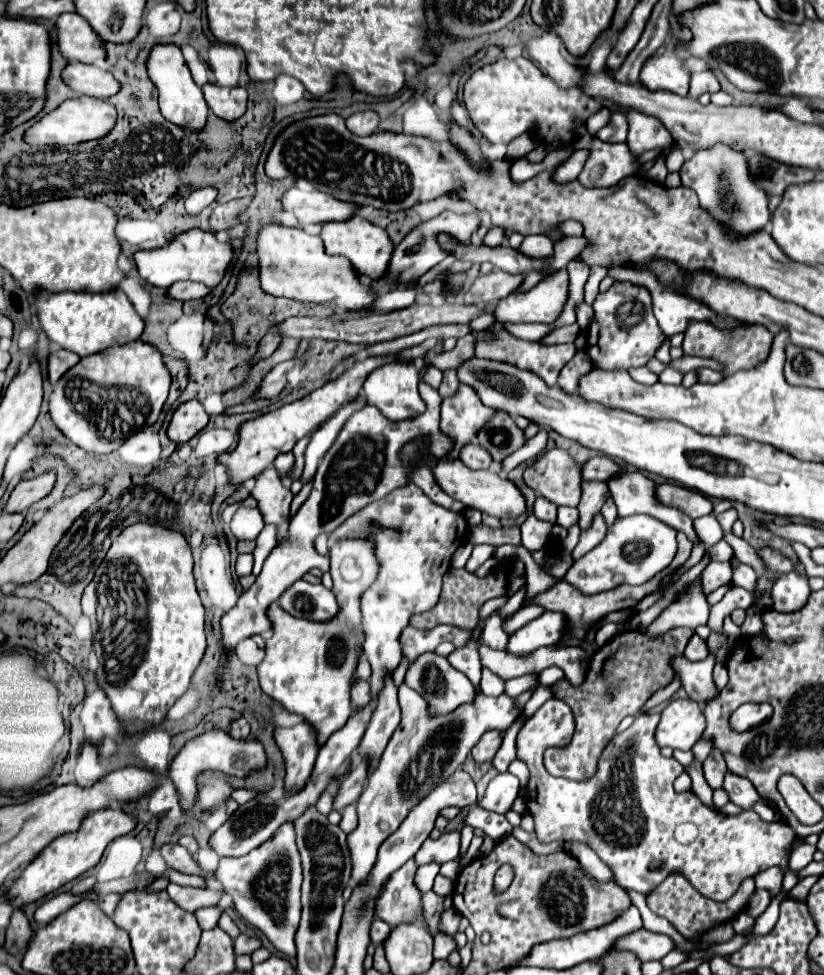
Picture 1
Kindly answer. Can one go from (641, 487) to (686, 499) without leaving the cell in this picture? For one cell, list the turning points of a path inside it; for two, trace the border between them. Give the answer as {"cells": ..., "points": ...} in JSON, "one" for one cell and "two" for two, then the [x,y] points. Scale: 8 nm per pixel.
{"cells":"two","points":[[658,485],[656,494],[657,499],[661,503],[676,507],[693,519]]}

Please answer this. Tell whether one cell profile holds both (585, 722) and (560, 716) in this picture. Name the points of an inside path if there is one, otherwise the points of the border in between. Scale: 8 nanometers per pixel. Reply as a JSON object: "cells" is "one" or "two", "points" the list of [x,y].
{"cells":"two","points":[[553,699],[561,700],[570,707],[574,717],[575,730],[572,739],[566,746],[547,749],[545,756],[546,769]]}

